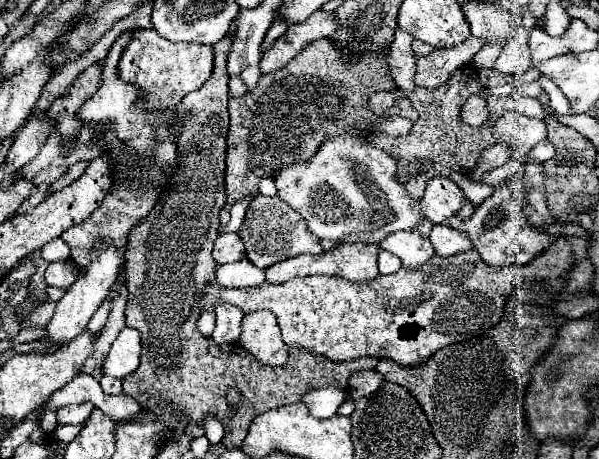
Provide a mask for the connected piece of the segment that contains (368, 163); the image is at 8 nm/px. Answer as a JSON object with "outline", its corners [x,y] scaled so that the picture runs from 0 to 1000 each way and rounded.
{"outline":[[[634,257],[621,279],[601,283],[594,270],[581,275],[561,301],[544,305],[518,353],[494,353],[467,370],[461,383],[464,431],[487,449],[528,519],[548,519],[564,532],[624,527],[631,532],[651,505],[688,501],[705,475],[735,488],[758,471],[781,431],[751,388],[718,392],[705,440],[681,431],[678,410],[661,397],[661,353],[614,305],[618,292],[674,296],[688,288],[681,257]]]}

